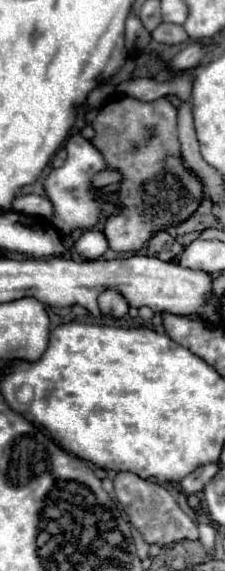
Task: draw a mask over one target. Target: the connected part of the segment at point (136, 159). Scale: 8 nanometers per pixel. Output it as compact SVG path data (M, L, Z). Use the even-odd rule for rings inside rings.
M129 96L111 100L99 110L91 126L95 128L91 144L103 154L107 170L121 174L121 206L105 220L111 250L137 252L159 230L167 230L171 224L179 226L195 214L205 198L205 190L195 174L185 168L177 140L177 110L167 98L153 102L141 102Z

